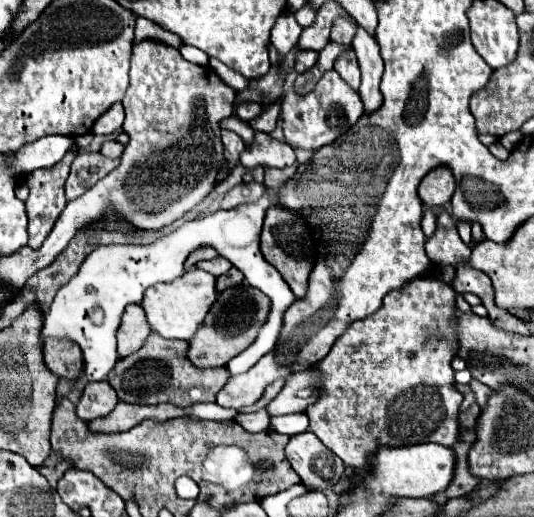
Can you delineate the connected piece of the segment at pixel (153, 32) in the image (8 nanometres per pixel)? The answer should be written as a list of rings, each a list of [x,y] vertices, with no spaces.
[[[147,19],[137,21],[133,43],[137,44],[139,41],[151,39],[151,37],[155,37],[155,39],[159,39],[159,41],[163,41],[163,43],[171,45],[171,47],[179,47],[179,45],[181,45],[181,37],[177,37],[177,35],[173,35],[173,33],[165,31],[165,29],[163,29],[163,27],[159,27],[157,23],[147,21]]]

